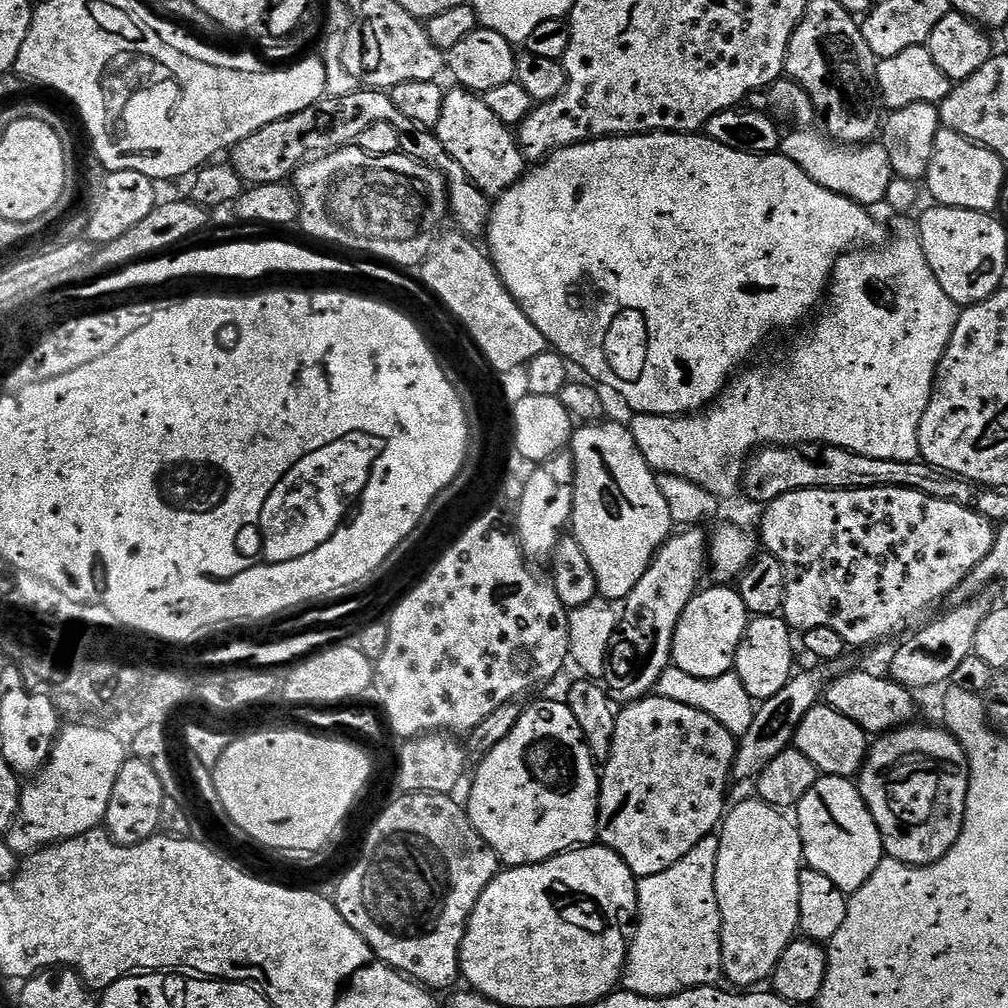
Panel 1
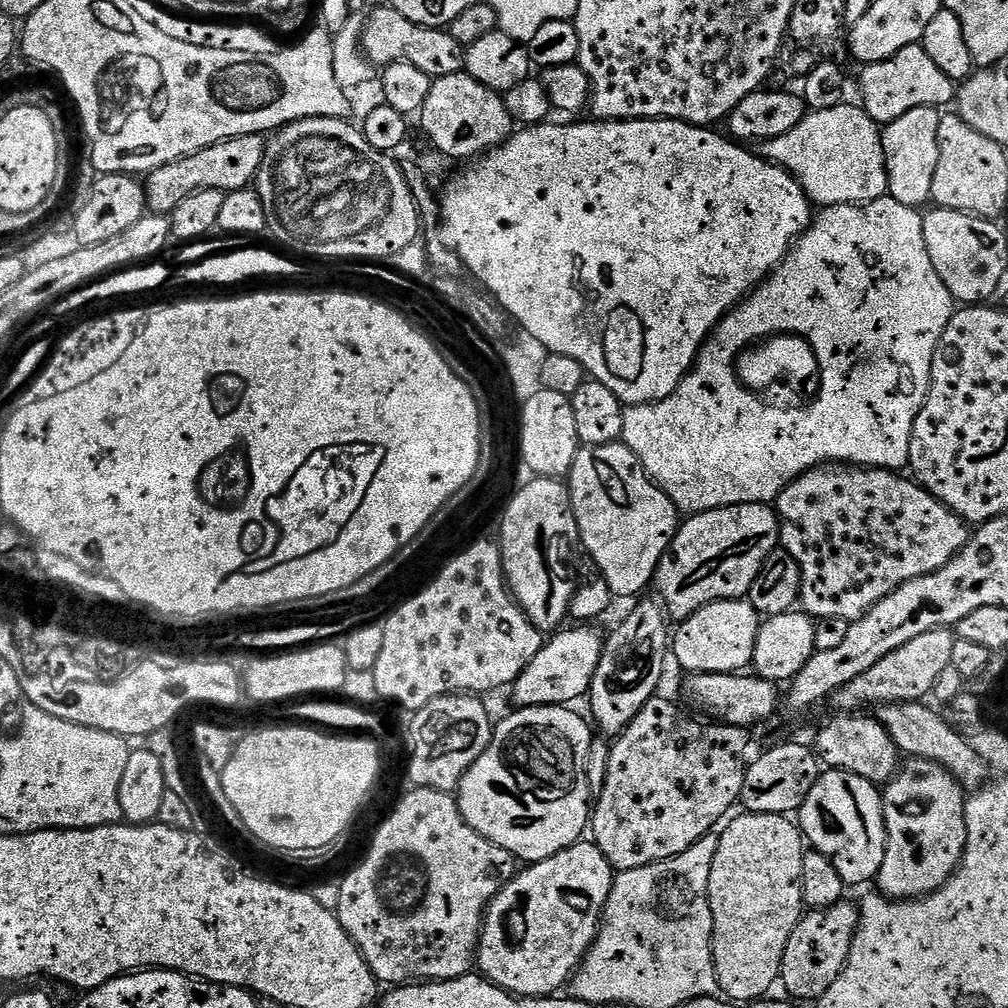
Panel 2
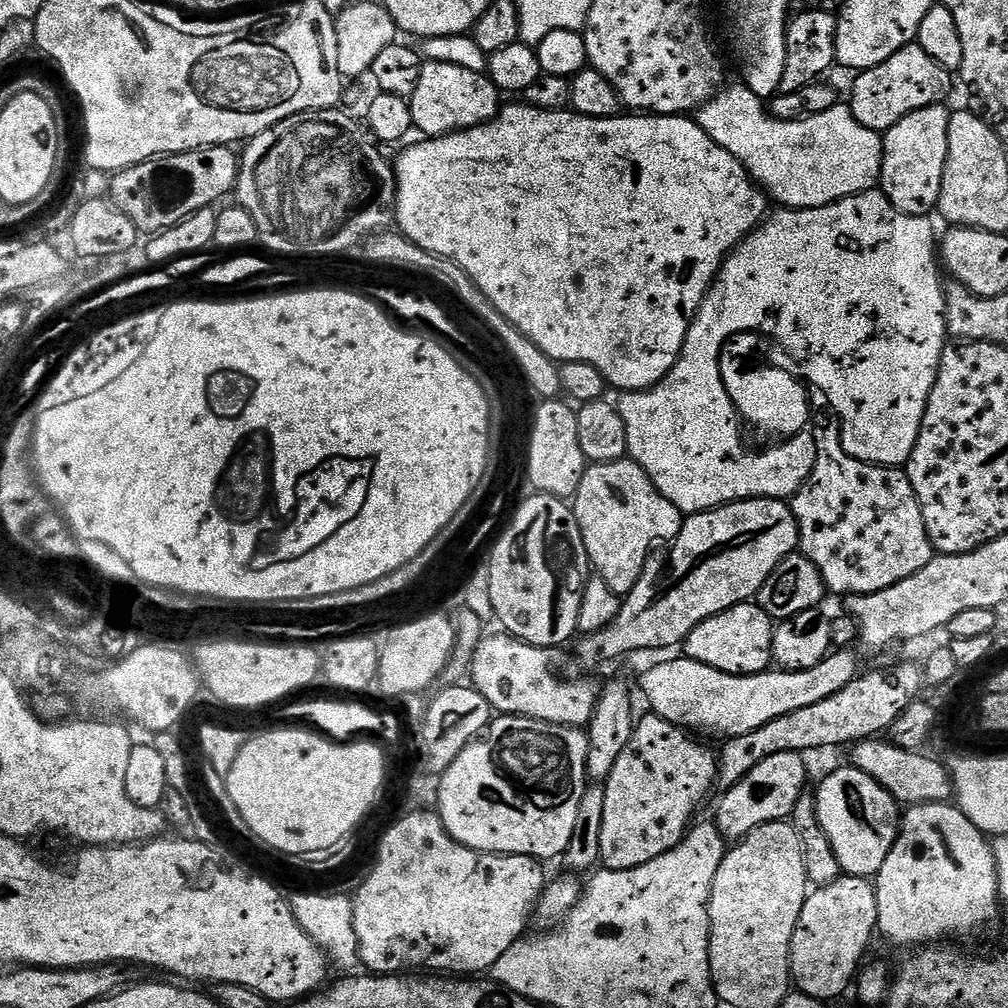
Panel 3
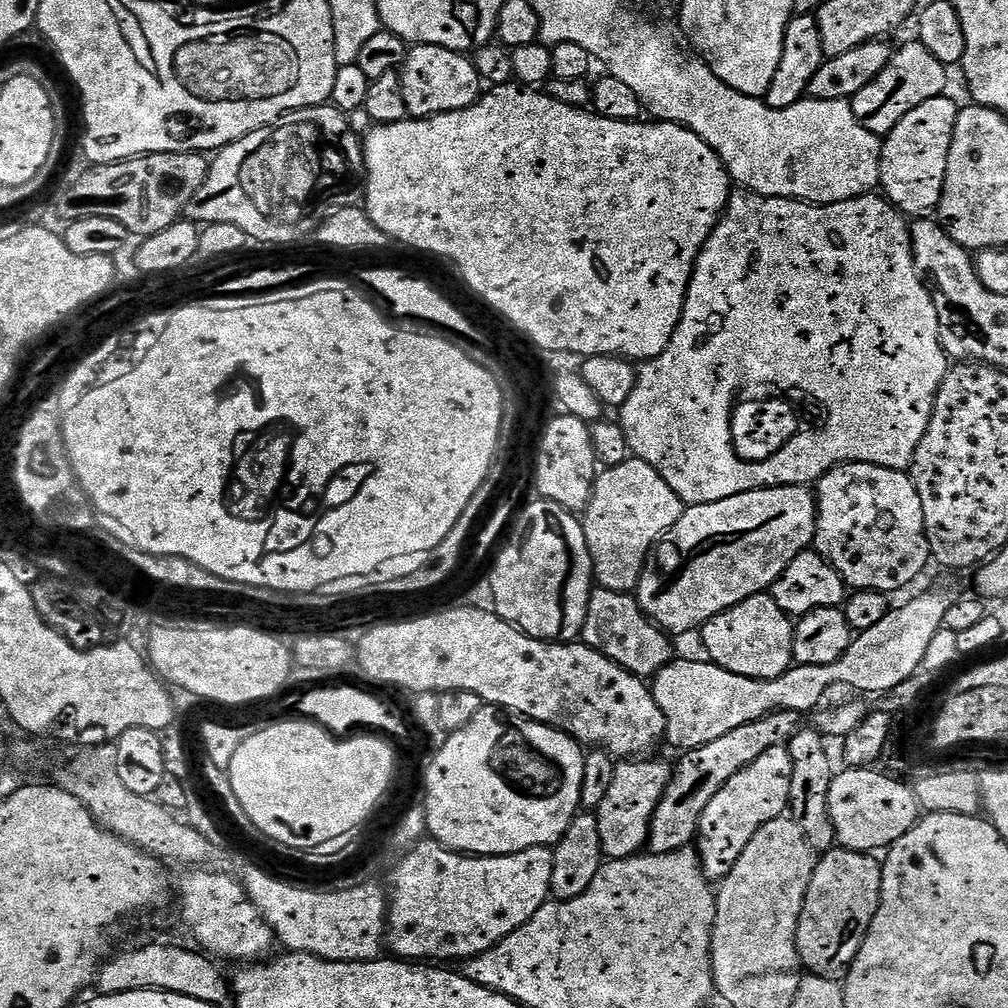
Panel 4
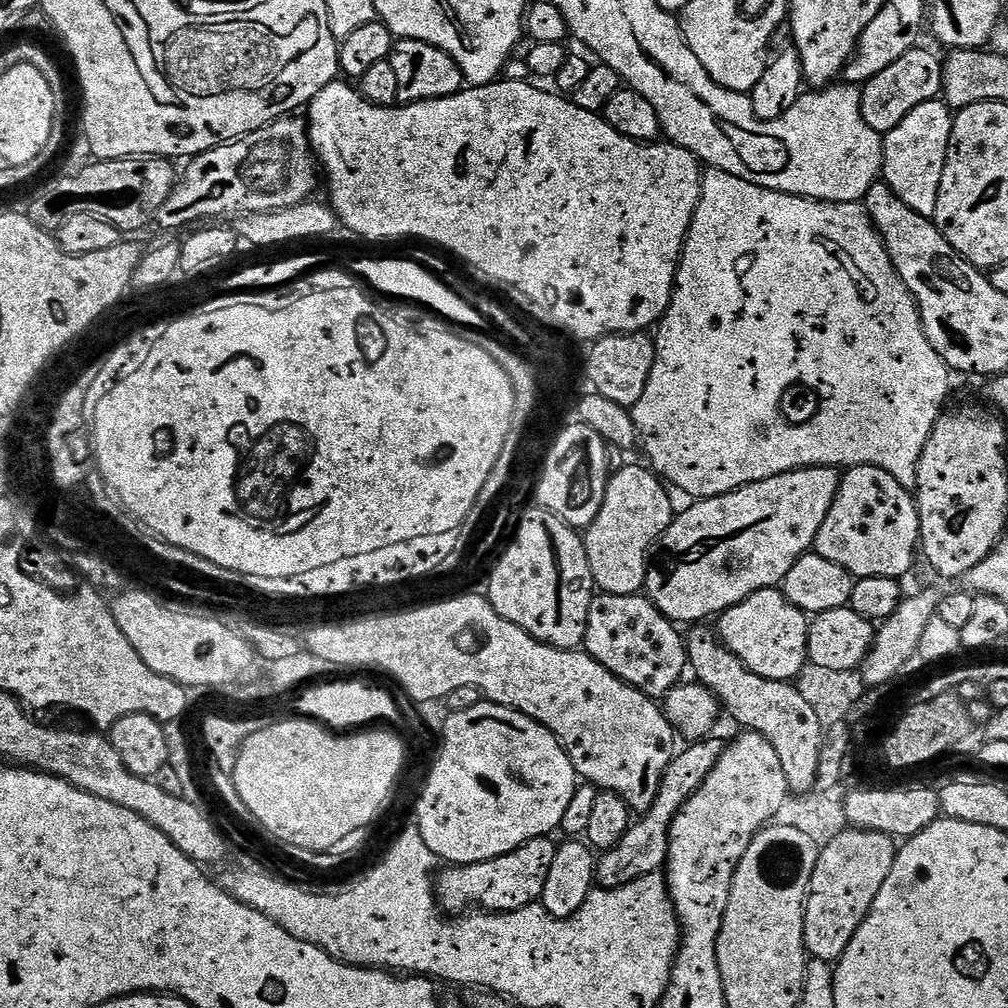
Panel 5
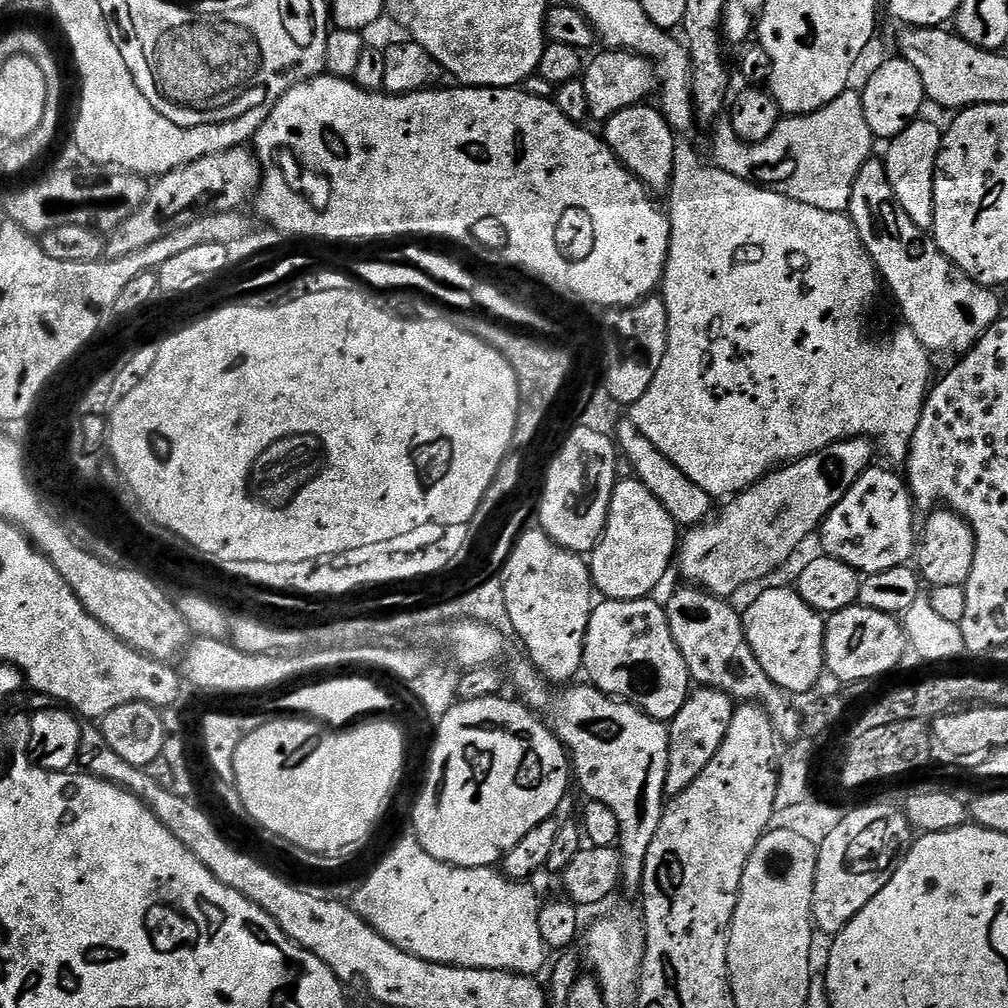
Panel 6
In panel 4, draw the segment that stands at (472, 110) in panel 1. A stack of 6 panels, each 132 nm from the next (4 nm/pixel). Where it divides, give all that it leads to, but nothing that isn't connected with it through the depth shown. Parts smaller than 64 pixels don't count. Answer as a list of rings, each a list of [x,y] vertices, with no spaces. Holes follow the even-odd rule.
[[[417,44],[409,47],[399,73],[408,116],[418,120],[468,108],[482,95],[482,81],[475,63],[465,53],[442,46]]]

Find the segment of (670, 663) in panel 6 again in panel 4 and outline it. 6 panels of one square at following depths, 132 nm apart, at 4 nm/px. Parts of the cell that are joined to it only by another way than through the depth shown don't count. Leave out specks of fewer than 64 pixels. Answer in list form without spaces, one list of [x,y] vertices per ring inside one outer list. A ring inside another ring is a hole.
[[[593,587],[592,596],[588,599],[588,617],[582,640],[589,648],[613,660],[619,668],[625,668],[641,678],[655,677],[674,659],[672,644],[668,641],[671,640],[669,633],[649,620],[635,595],[609,588]]]

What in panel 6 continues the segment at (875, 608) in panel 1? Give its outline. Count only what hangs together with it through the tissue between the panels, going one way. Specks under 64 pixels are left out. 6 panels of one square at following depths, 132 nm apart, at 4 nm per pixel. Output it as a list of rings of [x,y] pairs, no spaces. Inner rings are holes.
[[[870,466],[858,482],[830,510],[818,529],[823,555],[838,558],[861,574],[878,574],[908,564],[918,547],[918,520],[912,517],[914,501],[908,485],[884,468]]]

